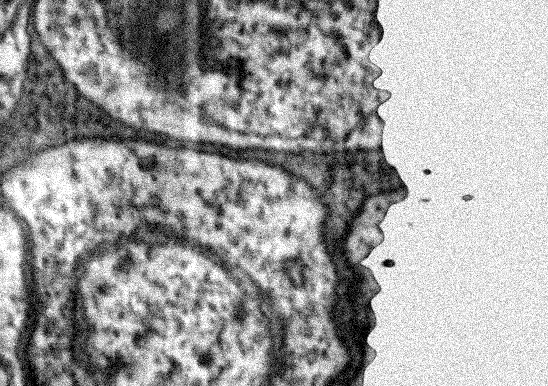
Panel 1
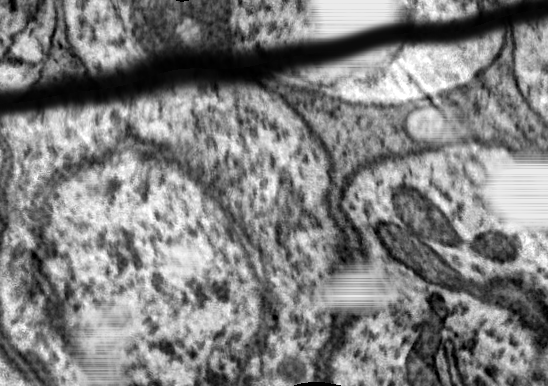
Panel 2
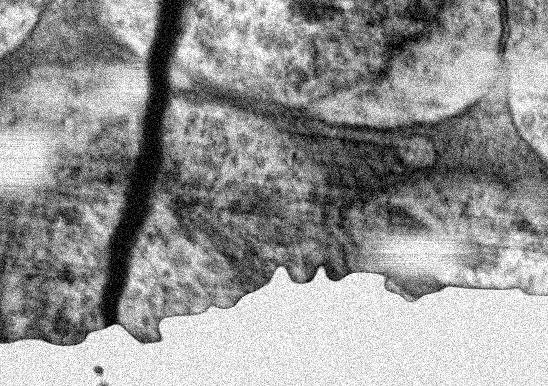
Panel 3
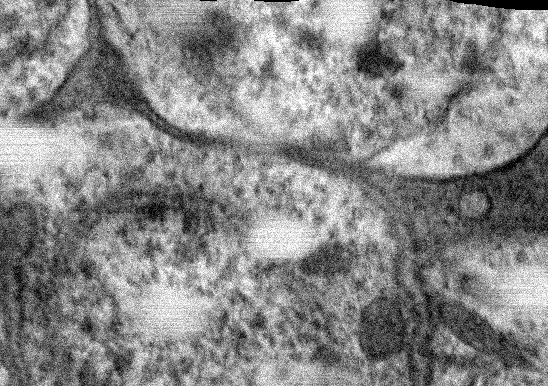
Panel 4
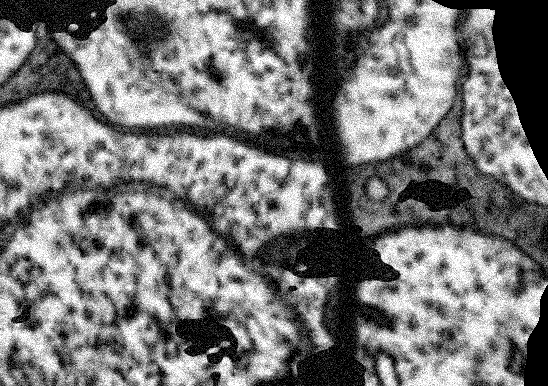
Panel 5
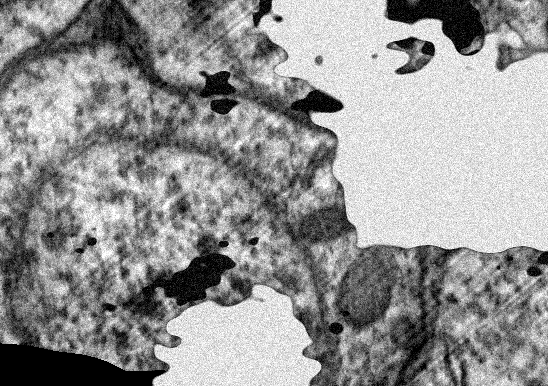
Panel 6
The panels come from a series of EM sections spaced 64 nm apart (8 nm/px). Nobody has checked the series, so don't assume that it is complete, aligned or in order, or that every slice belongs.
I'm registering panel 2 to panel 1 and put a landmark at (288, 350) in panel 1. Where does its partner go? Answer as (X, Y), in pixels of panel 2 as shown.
(262, 308)

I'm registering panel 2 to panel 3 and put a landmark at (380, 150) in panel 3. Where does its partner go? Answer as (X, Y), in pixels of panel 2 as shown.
(393, 127)

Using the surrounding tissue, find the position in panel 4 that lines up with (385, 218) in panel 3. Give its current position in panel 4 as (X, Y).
(439, 269)

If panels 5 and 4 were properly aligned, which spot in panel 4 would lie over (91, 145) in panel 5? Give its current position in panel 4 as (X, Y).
(148, 147)

